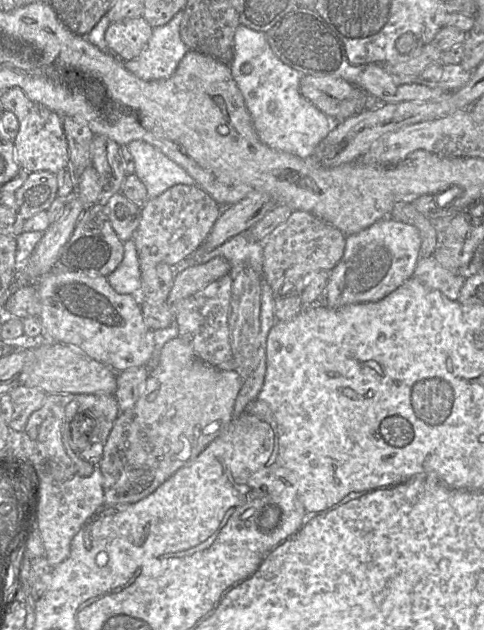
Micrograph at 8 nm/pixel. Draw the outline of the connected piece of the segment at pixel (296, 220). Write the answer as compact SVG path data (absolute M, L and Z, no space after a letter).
M293 211L290 217L278 225L263 243L263 272L275 297L280 295L283 284L290 279L309 278L317 271L331 271L341 259L346 236L334 225L306 211Z

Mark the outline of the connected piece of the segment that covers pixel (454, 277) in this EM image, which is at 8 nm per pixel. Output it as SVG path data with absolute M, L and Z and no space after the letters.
M433 255L419 258L411 277L457 301L465 281L465 275L444 268Z

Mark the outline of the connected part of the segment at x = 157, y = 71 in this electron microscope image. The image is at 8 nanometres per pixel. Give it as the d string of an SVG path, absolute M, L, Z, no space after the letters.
M184 9L174 15L167 24L153 28L147 46L138 57L124 61L125 68L144 81L171 77L181 59L189 51L180 36L183 16Z

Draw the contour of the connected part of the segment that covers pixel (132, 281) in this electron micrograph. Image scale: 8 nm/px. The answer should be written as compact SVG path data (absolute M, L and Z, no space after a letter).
M133 239L123 242L123 247L122 261L106 278L117 293L138 295L141 289L141 272Z

